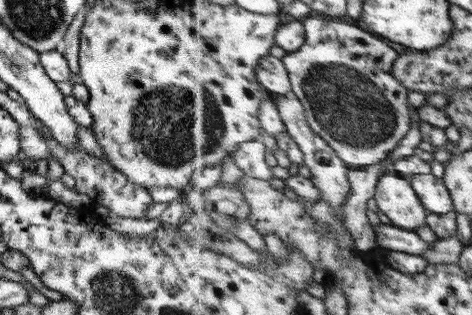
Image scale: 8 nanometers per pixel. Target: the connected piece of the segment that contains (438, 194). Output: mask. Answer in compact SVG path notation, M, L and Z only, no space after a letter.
M419 174L410 179L415 191L418 191L419 197L430 212L448 214L456 211L454 195L451 194L450 187L447 187L444 177Z

